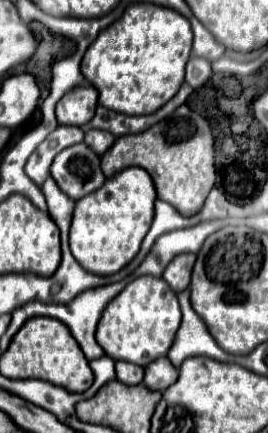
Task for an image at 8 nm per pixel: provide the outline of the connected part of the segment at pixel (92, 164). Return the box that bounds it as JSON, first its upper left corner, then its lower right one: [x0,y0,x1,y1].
[51,143,105,201]

